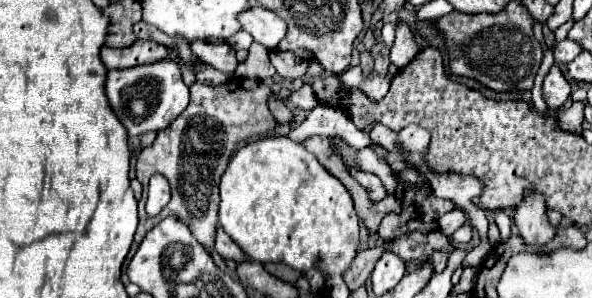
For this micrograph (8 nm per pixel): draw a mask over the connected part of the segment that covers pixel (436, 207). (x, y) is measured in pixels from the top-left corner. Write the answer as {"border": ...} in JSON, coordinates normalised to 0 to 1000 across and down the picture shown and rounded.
{"border":[[[731,658],[731,772],[738,772],[738,732],[752,711],[762,711],[769,691],[762,671],[748,671],[748,664],[738,664]]]}

